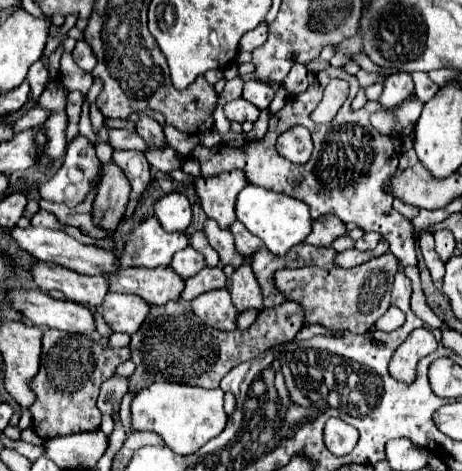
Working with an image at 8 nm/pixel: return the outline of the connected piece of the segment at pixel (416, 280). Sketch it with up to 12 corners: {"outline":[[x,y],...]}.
{"outline":[[417,267],[404,273],[412,283],[411,309],[431,328],[443,321],[426,302]]}

